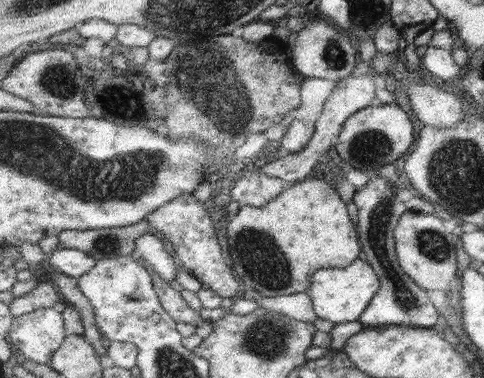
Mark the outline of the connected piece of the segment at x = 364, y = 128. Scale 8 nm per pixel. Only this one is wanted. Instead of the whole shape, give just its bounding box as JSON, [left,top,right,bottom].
[335,103,415,169]

